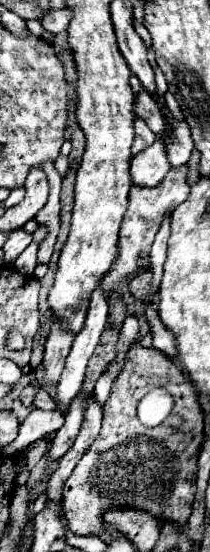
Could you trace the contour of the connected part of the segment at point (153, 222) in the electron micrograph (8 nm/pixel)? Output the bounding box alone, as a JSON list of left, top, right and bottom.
[101,165,189,327]

